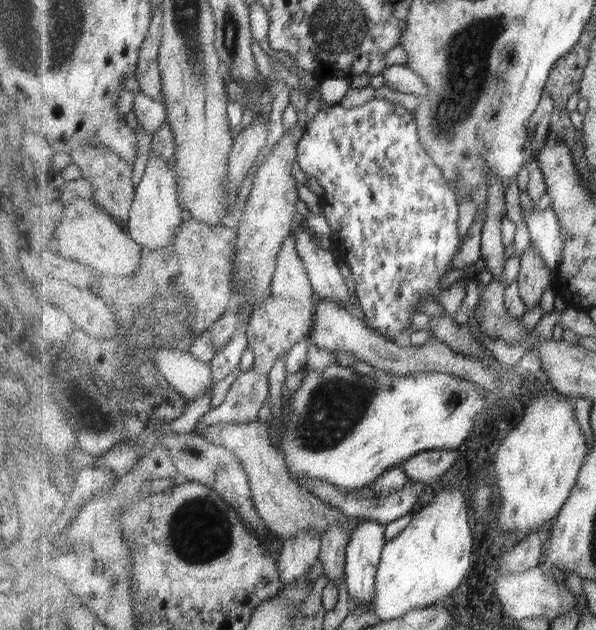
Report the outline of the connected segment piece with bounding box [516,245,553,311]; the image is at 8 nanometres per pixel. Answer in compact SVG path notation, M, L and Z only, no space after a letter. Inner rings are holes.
M532 245L520 259L521 271L516 282L520 287L521 298L527 304L527 310L533 310L541 302L541 294L550 288L553 282L551 268L547 266L537 249Z

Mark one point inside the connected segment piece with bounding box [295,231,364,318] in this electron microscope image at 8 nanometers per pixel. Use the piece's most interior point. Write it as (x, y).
(325, 273)

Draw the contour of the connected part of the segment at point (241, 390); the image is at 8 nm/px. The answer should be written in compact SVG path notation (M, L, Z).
M253 366L239 374L229 390L226 399L197 423L194 434L201 435L201 430L213 424L241 424L259 420L259 412L267 406L269 397L269 376Z

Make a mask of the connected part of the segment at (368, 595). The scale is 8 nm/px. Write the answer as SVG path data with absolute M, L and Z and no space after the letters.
M361 518L359 528L353 532L353 536L350 536L345 556L347 588L356 606L362 607L364 611L367 610L366 607L371 607L374 604L372 601L378 596L375 584L377 584L378 566L380 565L382 552L386 544L385 525L377 522L377 520L371 520L371 518Z

